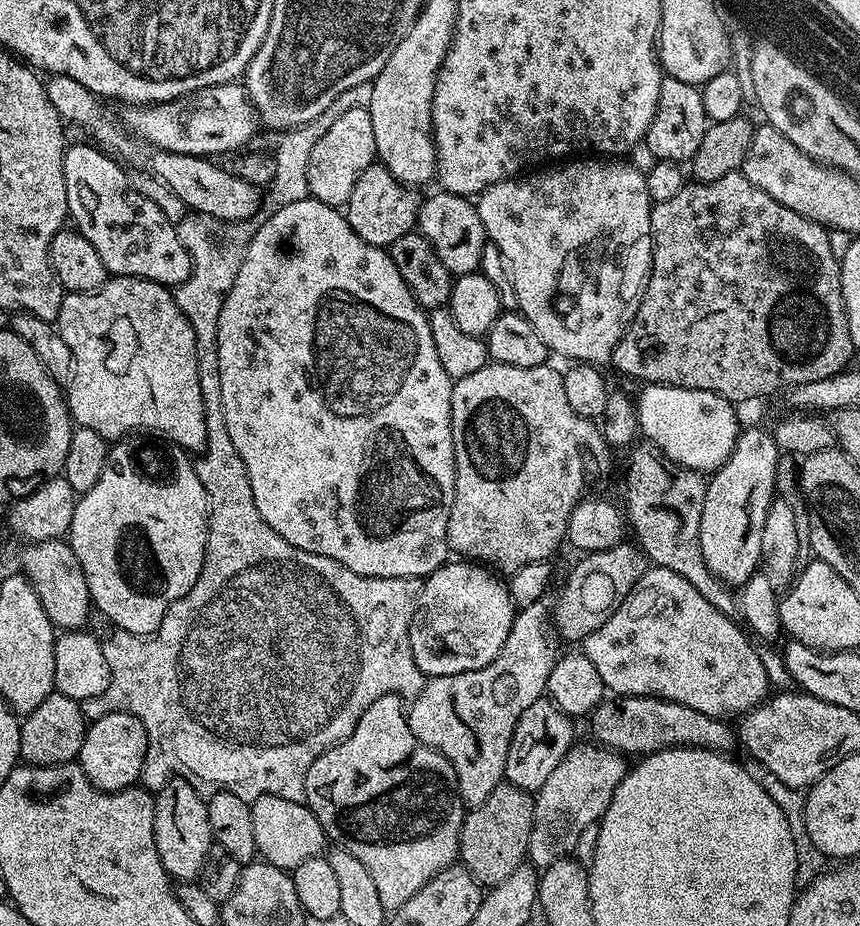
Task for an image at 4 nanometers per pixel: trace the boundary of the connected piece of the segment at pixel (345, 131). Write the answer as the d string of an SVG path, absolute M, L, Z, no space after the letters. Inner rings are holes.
M366 108L346 110L346 114L338 114L330 125L330 130L318 138L318 143L310 153L310 166L306 168L308 195L313 200L329 204L331 208L347 205L350 194L354 191L354 182L362 178L362 170L366 170L377 159L374 146L374 125L370 122L370 114Z

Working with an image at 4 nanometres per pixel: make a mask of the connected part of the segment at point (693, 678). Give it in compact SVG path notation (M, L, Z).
M652 566L645 571L644 576L634 586L634 590L630 590L630 594L616 606L614 614L606 618L604 625L582 642L582 655L592 663L594 670L598 670L598 678L602 678L605 689L616 696L661 696L663 700L678 702L682 706L690 706L690 710L698 710L702 714L717 718L727 717L727 712L743 714L764 703L769 695L770 685L766 678L766 670L762 670L757 645L752 645L744 637L745 629L739 623L736 625L732 619L729 613L714 610L714 606L710 606L710 602L706 602L706 598L702 598L702 594L698 594L698 590L694 590L694 586L686 582L686 578L682 578L682 574L674 574L674 570Z

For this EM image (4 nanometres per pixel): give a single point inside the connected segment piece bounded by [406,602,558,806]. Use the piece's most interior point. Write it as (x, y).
(470, 717)

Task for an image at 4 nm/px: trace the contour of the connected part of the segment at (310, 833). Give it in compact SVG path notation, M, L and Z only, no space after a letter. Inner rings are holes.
M274 794L259 796L257 800L251 801L250 821L257 853L269 864L291 870L302 866L306 858L325 855L324 831L307 803L290 802L290 798L278 798Z

